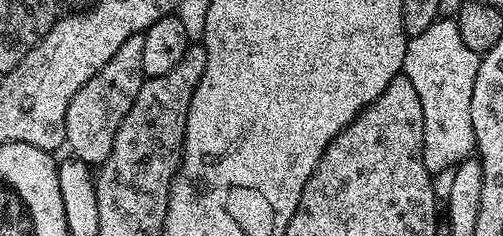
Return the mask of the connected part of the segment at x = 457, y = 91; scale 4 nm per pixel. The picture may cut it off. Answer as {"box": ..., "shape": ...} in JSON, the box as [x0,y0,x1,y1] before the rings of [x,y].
{"box":[402,17,480,174],"shape":[[[440,17],[427,30],[406,41],[402,73],[408,78],[423,105],[424,116],[424,165],[431,174],[438,174],[456,167],[460,161],[470,157],[476,144],[474,127],[471,124],[471,95],[478,73],[480,53],[468,49],[459,35],[454,17]]]}

